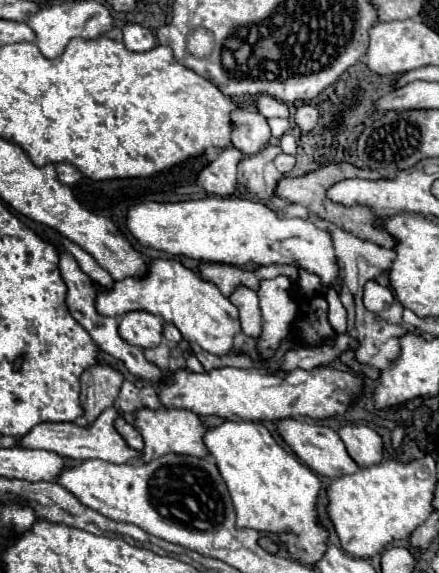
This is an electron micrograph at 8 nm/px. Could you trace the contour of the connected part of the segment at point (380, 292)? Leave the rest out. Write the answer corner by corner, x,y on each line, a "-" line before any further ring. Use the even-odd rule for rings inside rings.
370,280
364,284
364,306
370,312
380,312
388,308
394,302
392,290
386,286
380,286
376,280

